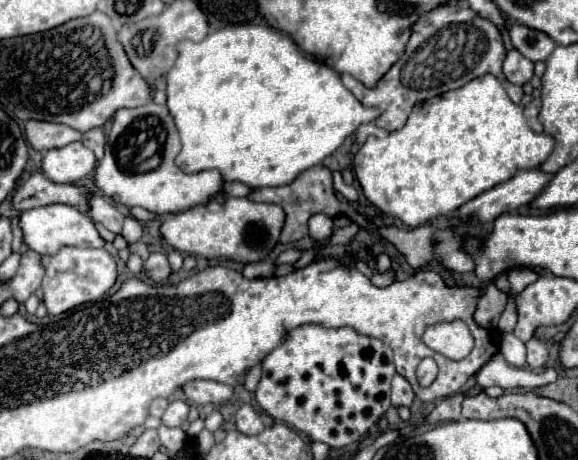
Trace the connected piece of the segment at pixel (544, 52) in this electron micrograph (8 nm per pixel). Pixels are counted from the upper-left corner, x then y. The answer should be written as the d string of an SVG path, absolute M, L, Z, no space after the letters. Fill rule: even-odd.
M513 24L509 28L509 34L511 34L511 42L513 46L529 60L533 62L539 62L539 60L545 60L551 50L555 50L555 42L543 34L543 32L537 32L537 30L531 30L527 26L521 26L521 24Z

